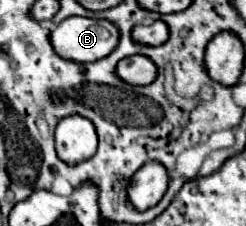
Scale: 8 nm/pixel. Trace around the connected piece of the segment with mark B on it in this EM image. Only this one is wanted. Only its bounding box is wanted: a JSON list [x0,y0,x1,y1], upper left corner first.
[50,17,120,63]

